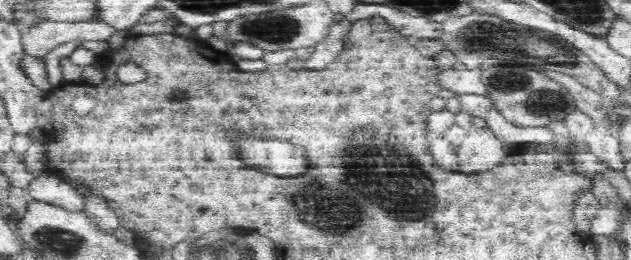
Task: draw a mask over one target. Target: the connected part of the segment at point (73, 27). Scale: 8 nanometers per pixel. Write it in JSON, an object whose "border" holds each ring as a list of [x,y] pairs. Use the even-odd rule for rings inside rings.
{"border":[[[47,21],[34,27],[21,29],[21,45],[27,56],[45,58],[53,48],[74,39],[106,41],[117,32],[113,27],[97,21]]]}

